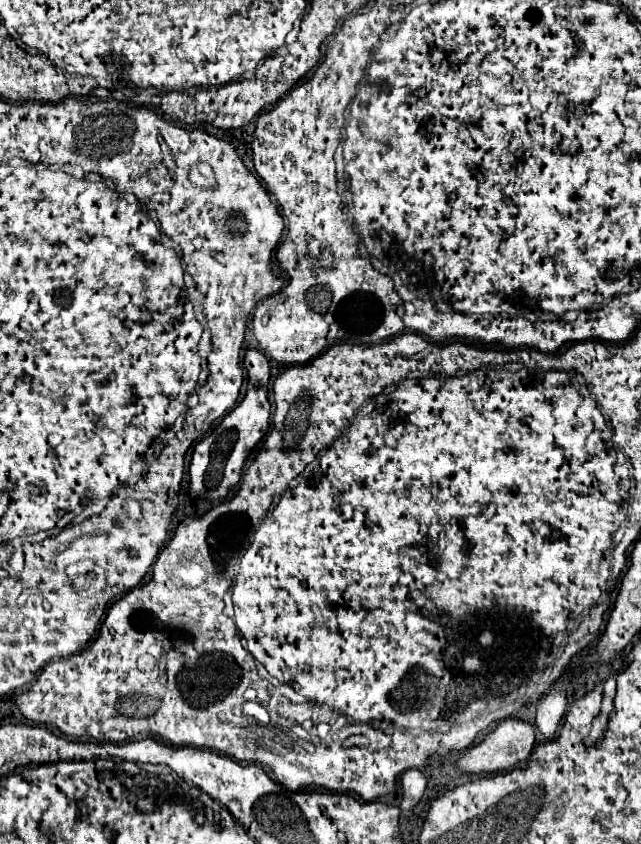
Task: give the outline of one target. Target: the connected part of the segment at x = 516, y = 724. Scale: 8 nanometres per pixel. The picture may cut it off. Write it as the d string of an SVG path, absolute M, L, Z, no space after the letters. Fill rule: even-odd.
M502 720L480 744L466 750L466 754L456 762L462 772L502 772L512 768L516 762L526 760L534 748L534 730L528 722L522 720Z

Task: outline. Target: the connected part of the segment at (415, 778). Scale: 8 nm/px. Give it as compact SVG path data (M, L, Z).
M412 768L412 770L406 770L402 774L400 784L402 784L402 792L404 792L400 808L402 810L412 810L418 804L418 800L422 798L424 790L426 790L426 778L420 770Z

